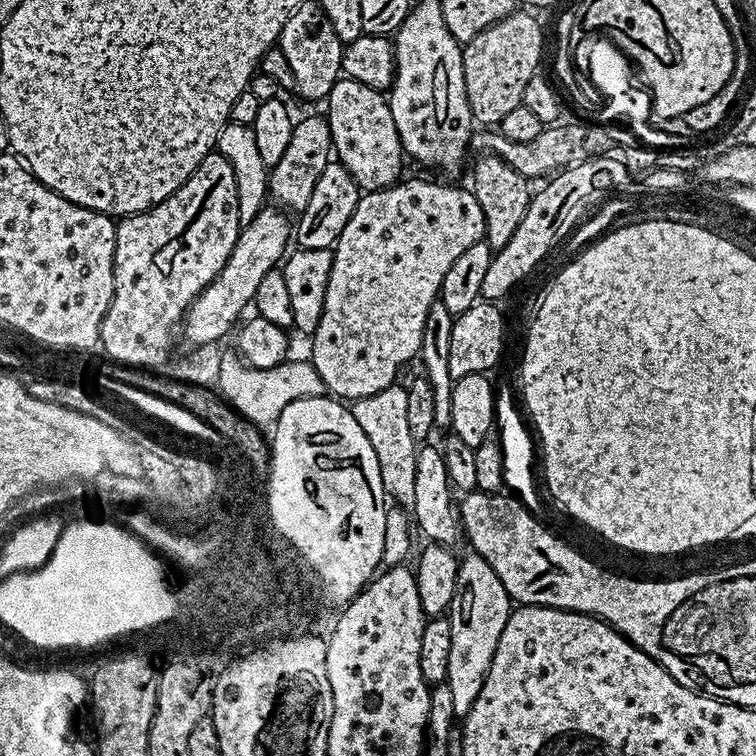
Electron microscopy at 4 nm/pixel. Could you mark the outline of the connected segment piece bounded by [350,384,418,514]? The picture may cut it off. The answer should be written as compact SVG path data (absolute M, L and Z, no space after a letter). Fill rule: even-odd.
M400 384L388 387L378 394L351 403L354 420L374 446L379 460L379 474L382 478L384 493L391 501L411 514L414 510L414 470L416 469L416 441L410 437L407 429L407 389ZM393 498L393 500L392 500Z

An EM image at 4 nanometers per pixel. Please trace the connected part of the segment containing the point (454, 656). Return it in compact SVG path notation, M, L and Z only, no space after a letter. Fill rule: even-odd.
M465 552L456 566L454 598L446 613L450 622L450 666L446 682L454 693L454 710L460 718L467 716L474 706L474 698L478 698L478 690L482 690L498 650L502 630L506 630L508 616L514 611L514 601L506 586L502 586L502 578L490 570L490 562L477 552Z

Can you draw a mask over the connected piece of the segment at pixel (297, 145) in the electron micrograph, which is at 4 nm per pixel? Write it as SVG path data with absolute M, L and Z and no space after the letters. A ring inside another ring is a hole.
M323 115L304 116L301 120L299 117L293 123L290 143L287 144L282 158L278 158L278 162L271 165L268 174L268 191L271 199L281 209L300 213L306 202L310 202L310 194L314 194L314 186L318 186L318 178L322 178L322 170L326 170L333 156L332 135L327 119Z

